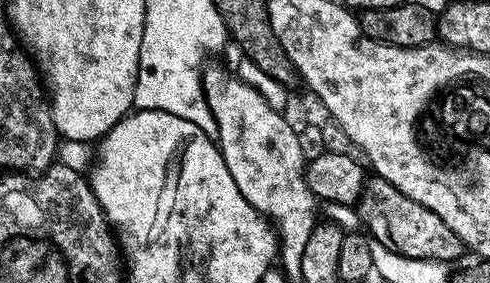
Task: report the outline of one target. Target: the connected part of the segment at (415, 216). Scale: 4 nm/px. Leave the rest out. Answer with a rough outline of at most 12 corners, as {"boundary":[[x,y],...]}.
{"boundary":[[372,175],[358,212],[367,236],[441,263],[462,239],[410,195]]}

